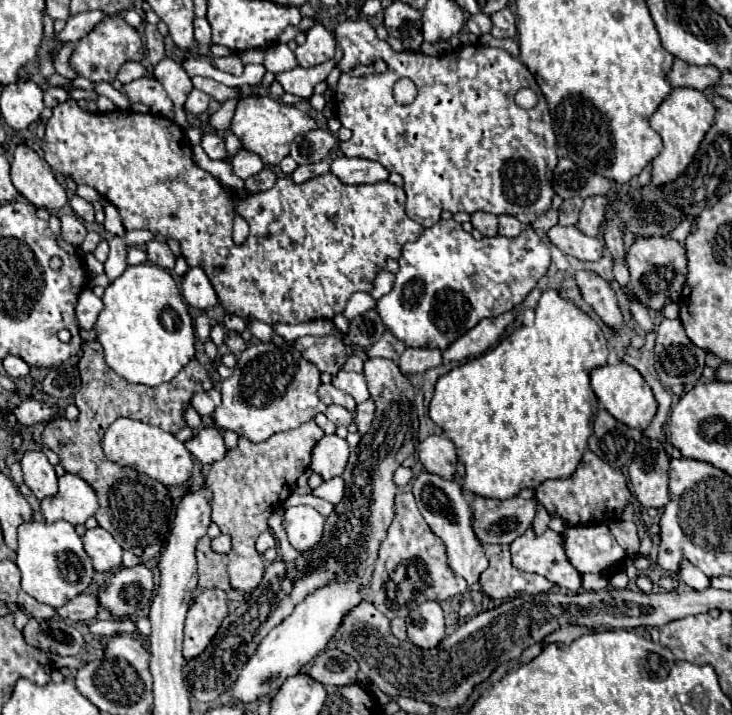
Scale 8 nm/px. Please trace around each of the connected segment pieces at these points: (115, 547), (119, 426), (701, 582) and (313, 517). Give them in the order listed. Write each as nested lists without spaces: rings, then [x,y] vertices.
[[[101,526],[87,530],[83,536],[83,544],[85,544],[85,552],[91,556],[93,568],[97,572],[109,572],[109,570],[121,566],[123,548]]]
[[[119,418],[107,428],[103,436],[103,452],[111,462],[147,474],[165,486],[183,486],[189,480],[193,468],[193,458],[183,442],[157,426],[149,426],[131,418]]]
[[[683,562],[681,564],[681,572],[679,572],[681,580],[683,580],[688,586],[695,590],[703,590],[711,586],[709,578],[695,566],[691,566],[689,562]]]
[[[295,506],[285,510],[285,532],[297,552],[309,552],[323,538],[325,518],[311,506]]]

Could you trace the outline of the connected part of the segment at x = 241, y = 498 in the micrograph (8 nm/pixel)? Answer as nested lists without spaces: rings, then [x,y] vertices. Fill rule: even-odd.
[[[309,420],[295,430],[279,432],[265,442],[251,442],[245,436],[239,444],[225,454],[223,460],[213,462],[205,478],[205,484],[213,490],[213,522],[221,528],[221,534],[231,536],[229,552],[229,578],[231,586],[241,592],[251,592],[263,578],[263,556],[255,550],[255,540],[261,532],[269,530],[269,516],[295,492],[297,478],[307,470],[311,462],[313,446],[325,436],[325,432]]]

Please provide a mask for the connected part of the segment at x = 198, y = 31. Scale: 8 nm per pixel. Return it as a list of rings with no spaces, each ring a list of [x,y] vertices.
[[[195,18],[195,40],[197,44],[211,46],[211,26],[207,18]]]

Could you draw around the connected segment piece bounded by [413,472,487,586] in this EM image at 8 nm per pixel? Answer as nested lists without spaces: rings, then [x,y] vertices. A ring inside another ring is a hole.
[[[421,472],[413,480],[413,494],[417,500],[417,508],[421,510],[431,532],[435,532],[443,540],[451,572],[455,572],[455,576],[467,580],[467,586],[473,586],[479,580],[481,572],[487,568],[487,556],[485,556],[481,540],[475,536],[473,512],[471,512],[471,506],[465,498],[461,486],[457,482],[443,480],[437,474]]]

